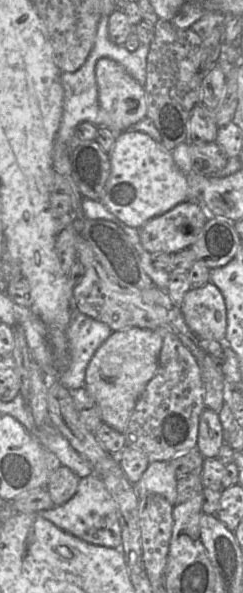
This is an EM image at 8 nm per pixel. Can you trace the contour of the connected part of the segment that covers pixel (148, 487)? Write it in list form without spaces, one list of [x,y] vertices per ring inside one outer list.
[[[166,461],[151,462],[141,479],[133,484],[134,491],[140,499],[148,494],[165,498],[173,506],[177,503],[177,481],[171,465]]]

